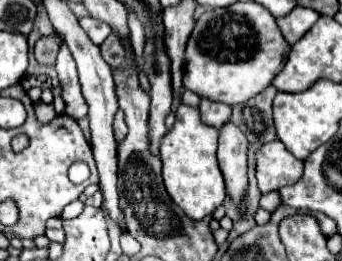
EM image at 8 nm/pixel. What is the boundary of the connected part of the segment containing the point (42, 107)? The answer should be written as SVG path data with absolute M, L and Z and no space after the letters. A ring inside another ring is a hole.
M37 101L37 103L35 103L35 115L37 115L37 119L41 119L41 121L49 121L49 119L53 119L57 113L55 113L55 109L53 109L51 103Z

